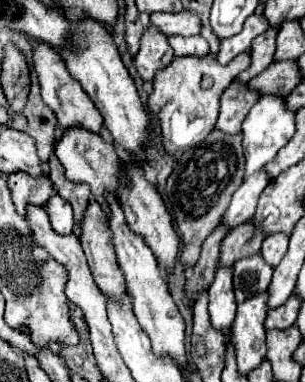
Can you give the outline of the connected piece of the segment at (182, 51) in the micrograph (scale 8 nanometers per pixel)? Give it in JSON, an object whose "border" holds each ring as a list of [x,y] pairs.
{"border":[[[171,35],[169,37],[169,45],[175,51],[175,57],[205,57],[209,55],[209,45],[201,35],[193,35],[193,37],[179,37],[179,35]]]}

